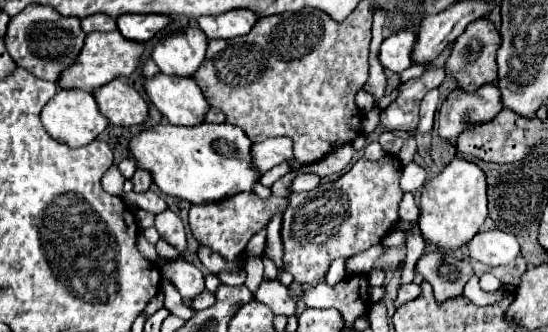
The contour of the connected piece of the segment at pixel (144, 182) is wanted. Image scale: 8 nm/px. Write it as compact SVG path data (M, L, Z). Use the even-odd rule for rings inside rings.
M138 169L130 181L134 183L134 191L142 193L142 191L148 191L148 187L152 185L152 175L144 169Z

